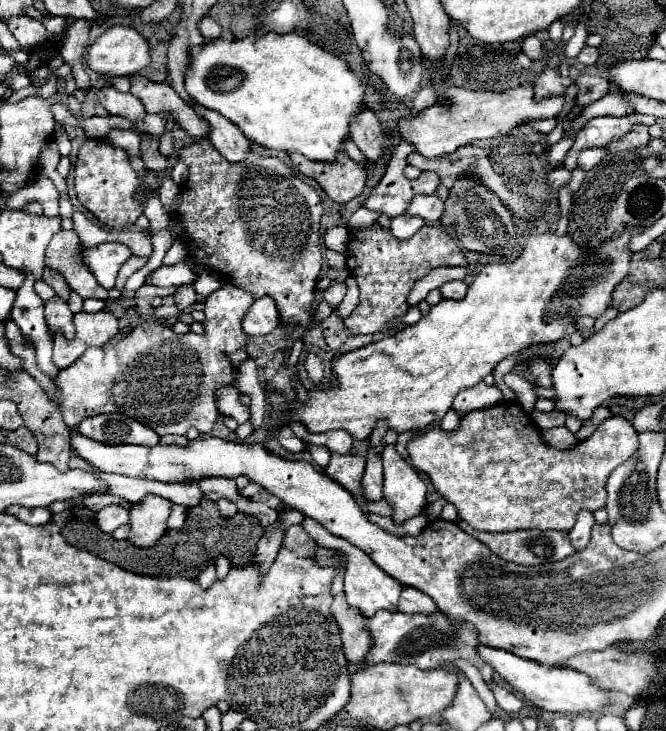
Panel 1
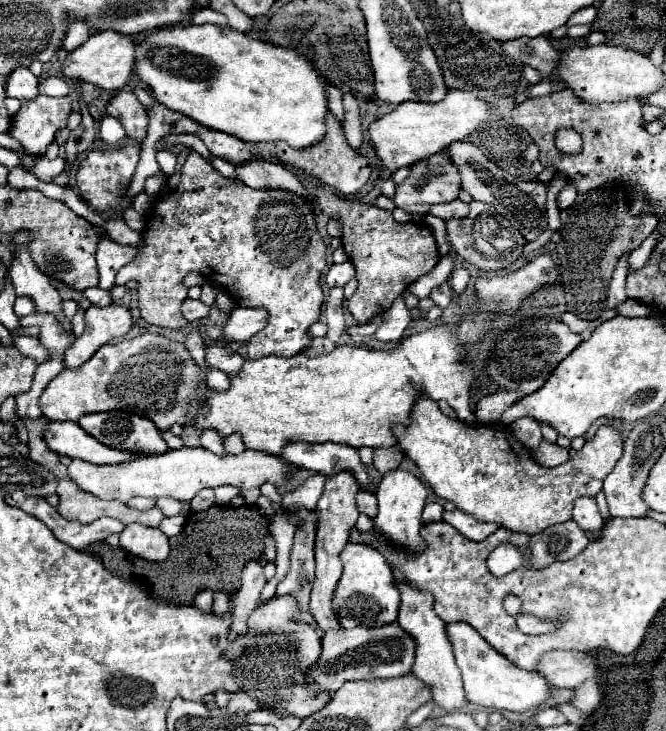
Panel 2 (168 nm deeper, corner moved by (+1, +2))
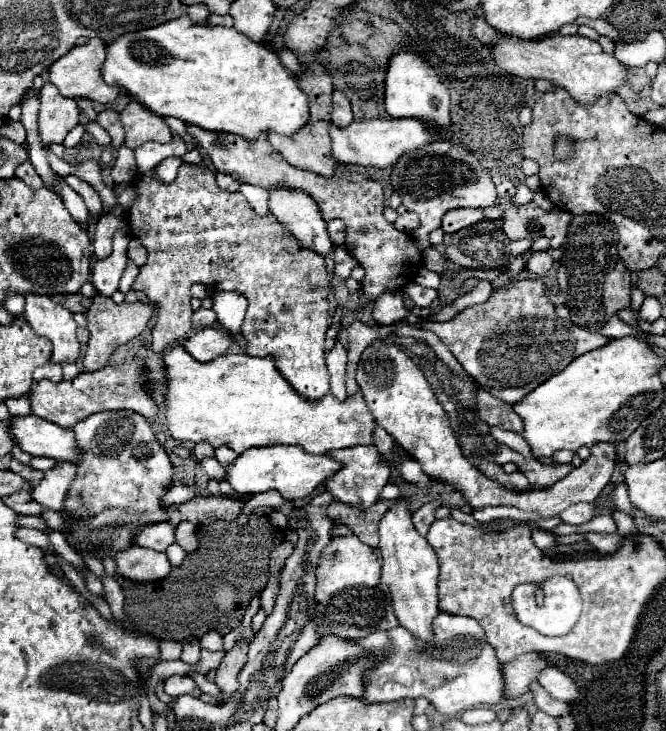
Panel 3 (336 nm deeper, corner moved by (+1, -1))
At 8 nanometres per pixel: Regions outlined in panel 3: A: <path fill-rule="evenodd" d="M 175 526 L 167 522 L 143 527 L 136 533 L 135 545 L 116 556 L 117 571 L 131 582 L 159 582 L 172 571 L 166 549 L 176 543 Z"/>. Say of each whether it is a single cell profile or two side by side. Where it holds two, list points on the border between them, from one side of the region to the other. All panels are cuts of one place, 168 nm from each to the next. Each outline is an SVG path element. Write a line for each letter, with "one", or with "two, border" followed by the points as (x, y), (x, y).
A: two, border (135, 544), (150, 548), (165, 553)

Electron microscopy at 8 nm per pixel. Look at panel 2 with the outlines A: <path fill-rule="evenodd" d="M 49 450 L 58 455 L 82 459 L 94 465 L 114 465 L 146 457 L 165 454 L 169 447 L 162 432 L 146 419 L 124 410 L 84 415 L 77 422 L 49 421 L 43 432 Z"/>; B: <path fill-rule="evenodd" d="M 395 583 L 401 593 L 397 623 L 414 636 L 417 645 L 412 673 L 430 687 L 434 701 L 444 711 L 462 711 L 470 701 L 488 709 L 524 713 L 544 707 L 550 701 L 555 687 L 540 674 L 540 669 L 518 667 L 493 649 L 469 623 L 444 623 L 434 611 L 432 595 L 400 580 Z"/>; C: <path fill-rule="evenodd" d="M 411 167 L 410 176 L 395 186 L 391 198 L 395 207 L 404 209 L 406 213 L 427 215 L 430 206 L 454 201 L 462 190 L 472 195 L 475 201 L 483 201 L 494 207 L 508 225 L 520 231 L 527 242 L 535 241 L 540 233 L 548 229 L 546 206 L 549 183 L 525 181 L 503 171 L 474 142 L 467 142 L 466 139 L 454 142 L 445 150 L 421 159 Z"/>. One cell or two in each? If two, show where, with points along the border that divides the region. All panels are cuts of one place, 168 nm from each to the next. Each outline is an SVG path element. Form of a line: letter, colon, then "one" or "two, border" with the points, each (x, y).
A: two, border (77, 421), (77, 424), (83, 430), (108, 446), (125, 450), (140, 450), (147, 454)
B: two, border (447, 624), (444, 627), (446, 635), (468, 700)
C: two, border (445, 149), (449, 160), (455, 166), (460, 176), (461, 189)

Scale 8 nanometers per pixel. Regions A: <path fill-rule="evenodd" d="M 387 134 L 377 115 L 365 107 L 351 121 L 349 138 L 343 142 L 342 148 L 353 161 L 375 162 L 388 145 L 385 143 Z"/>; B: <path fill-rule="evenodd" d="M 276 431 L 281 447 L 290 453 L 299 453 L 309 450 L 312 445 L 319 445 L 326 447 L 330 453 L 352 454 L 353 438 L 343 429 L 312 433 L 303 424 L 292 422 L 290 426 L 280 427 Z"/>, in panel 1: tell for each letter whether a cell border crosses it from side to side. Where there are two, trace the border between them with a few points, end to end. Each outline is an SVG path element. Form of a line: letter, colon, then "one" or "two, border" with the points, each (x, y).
A: two, border (349, 137), (360, 150), (367, 162)
B: two, border (290, 426), (290, 429), (309, 446)

